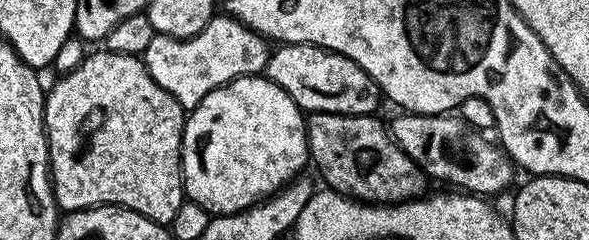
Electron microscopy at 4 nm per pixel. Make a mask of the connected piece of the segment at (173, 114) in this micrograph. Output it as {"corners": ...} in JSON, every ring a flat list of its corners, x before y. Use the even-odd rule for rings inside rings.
{"corners":[[88,53,80,66,58,79,55,87,48,89,43,104,43,126,47,129,47,155,51,161,51,187,55,193,55,204,60,211,87,210,91,206,124,206,127,210,137,212,149,220,160,224,169,224,177,216,177,208,185,201,183,188,183,123,185,111,181,104,153,76,149,76,142,57,134,58,124,54]]}

